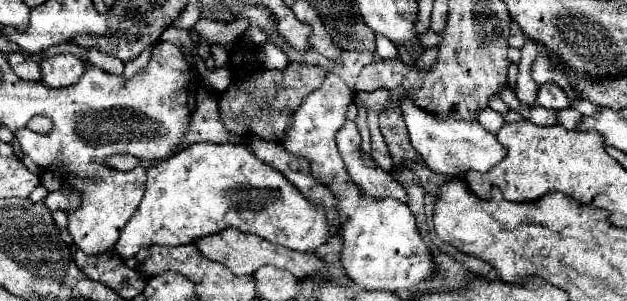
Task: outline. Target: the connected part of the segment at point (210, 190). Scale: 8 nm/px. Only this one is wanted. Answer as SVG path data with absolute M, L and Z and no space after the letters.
M194 143L146 169L146 191L140 207L124 225L114 249L124 259L150 245L186 245L196 237L234 227L298 251L314 251L330 237L320 205L312 205L276 169L234 143Z

